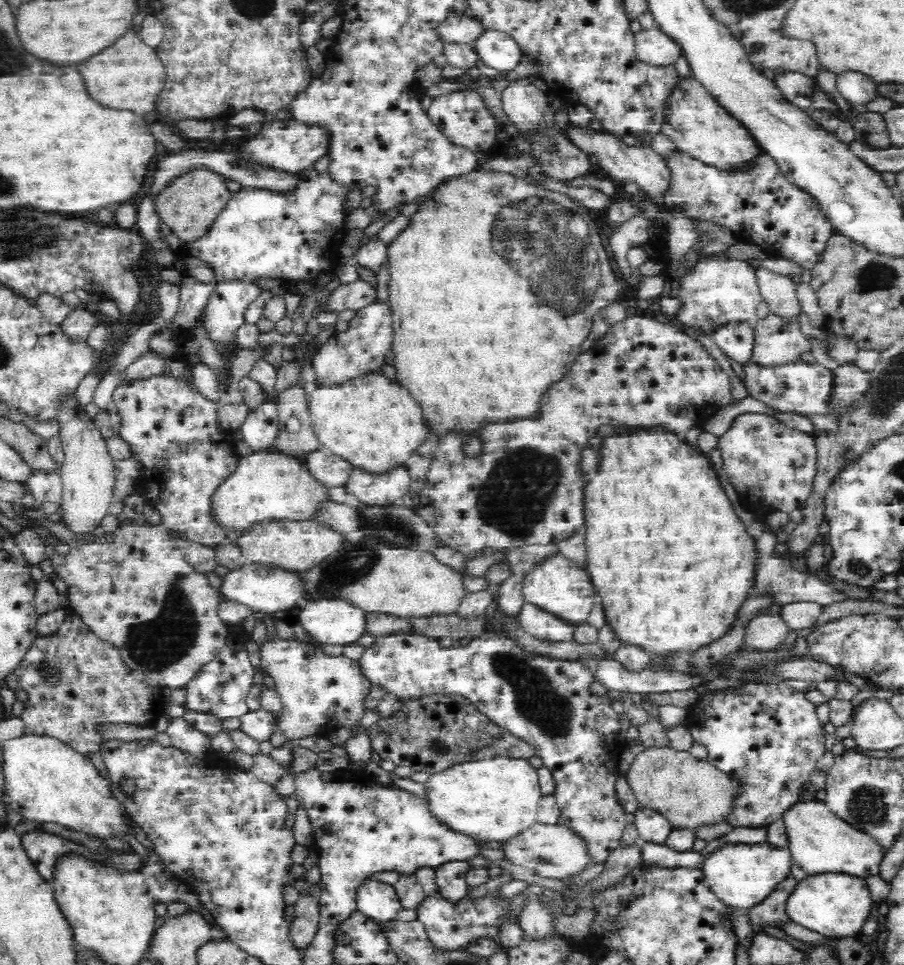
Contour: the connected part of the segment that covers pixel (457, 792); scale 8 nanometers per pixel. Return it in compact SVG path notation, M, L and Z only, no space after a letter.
M498 756L484 760L466 761L452 765L442 772L430 775L425 783L428 805L438 820L456 832L461 832L473 840L508 840L536 822L537 810L544 794L541 792L538 769L527 757Z

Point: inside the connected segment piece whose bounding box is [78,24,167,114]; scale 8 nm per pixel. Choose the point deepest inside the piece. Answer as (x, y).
(129, 75)

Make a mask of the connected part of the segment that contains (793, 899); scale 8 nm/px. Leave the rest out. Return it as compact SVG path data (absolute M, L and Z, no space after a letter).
M808 875L791 892L786 910L792 923L804 926L828 938L858 937L870 918L872 894L866 879L850 875Z

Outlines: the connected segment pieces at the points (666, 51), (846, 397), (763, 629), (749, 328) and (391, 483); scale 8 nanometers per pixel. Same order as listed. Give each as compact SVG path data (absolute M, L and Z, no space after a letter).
M657 22L648 30L636 32L634 38L638 58L654 66L674 64L683 54L679 41L664 32Z
M855 363L839 365L835 373L834 403L836 412L851 408L852 402L861 402L870 390L871 373L862 370Z
M764 612L747 624L744 646L753 651L775 651L786 639L789 628L776 612Z
M724 322L711 332L714 342L727 354L741 364L751 360L755 345L753 322Z
M398 464L376 473L353 467L344 487L364 504L402 505L409 486L408 469L405 465Z

